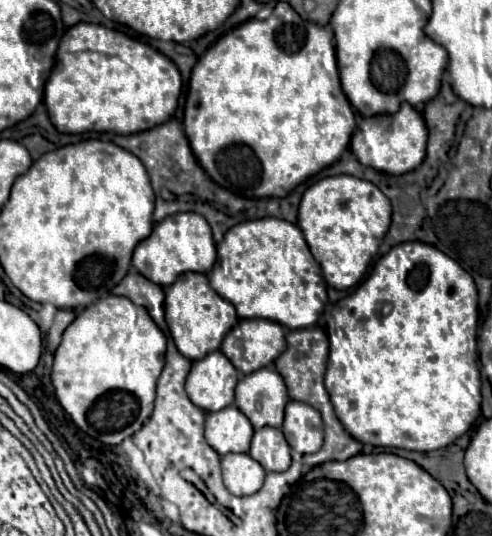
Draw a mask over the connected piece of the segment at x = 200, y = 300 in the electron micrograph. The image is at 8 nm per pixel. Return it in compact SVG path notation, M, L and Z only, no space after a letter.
M184 273L166 291L166 323L178 351L188 359L202 359L206 353L220 349L224 335L238 323L234 305L222 299L208 285L204 273Z

